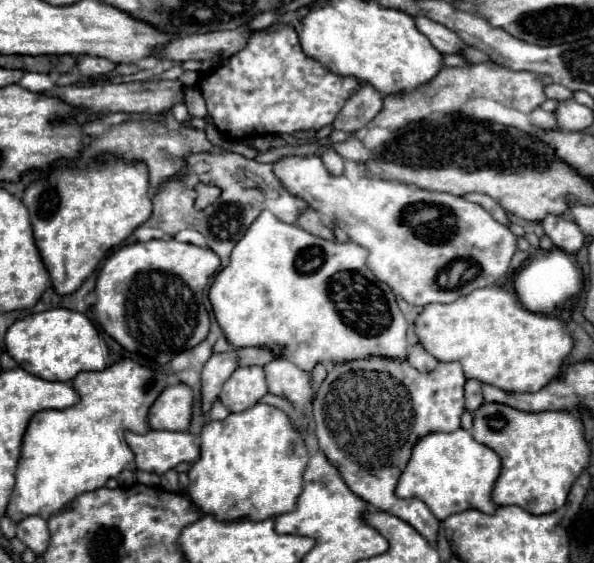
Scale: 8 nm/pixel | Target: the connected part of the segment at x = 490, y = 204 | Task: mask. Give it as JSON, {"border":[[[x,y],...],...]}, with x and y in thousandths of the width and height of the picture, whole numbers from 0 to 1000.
{"border":[[[786,345],[786,348],[779,348],[779,352],[786,352],[790,359],[803,359],[803,362],[816,366],[816,373],[823,373],[823,380],[827,380],[830,387],[837,387],[837,394],[843,394],[843,398],[857,398],[857,394],[860,394],[854,373],[850,373],[837,355],[830,355],[827,348],[816,348],[816,345]]]}

